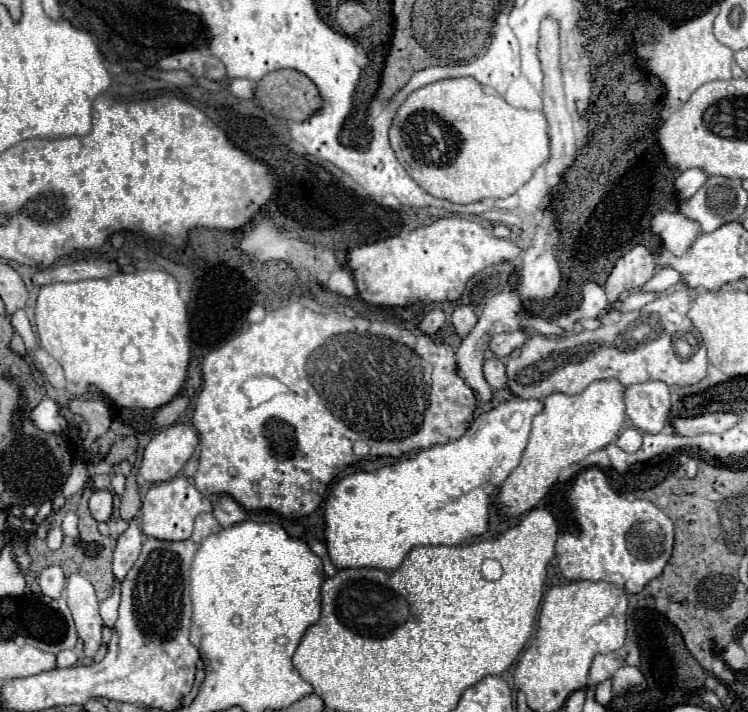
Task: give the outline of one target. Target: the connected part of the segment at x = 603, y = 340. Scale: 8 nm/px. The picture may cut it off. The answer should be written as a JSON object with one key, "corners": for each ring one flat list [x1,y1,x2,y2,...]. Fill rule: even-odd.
{"corners":[[677,289,647,303,641,311,623,313,619,323,607,323,595,331,581,331,549,339,535,333,521,355,509,359,507,387,523,399,545,399,549,391,567,395,581,393,593,379,617,377,625,385,663,381,669,385,693,385,707,373,707,351,699,331,687,317,691,295,687,289],[631,335,653,335,653,339,635,341],[553,357,553,369,547,363]]}

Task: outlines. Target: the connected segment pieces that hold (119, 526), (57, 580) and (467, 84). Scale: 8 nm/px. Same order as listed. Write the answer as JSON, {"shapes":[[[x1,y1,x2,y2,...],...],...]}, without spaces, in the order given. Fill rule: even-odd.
{"shapes":[[[111,517,109,521,99,523,99,531,107,537,113,537,113,539,117,539,125,529,127,529,127,521,123,521,119,517]],[[53,565,53,567,47,567,41,577,39,577,39,585,41,585,41,591,43,595,47,597,53,597,57,599,65,587,65,573,61,567]],[[449,77,425,85,407,97,391,125,391,147,407,173,433,197,451,203,475,203,481,199,503,199,523,187,549,157,547,117,543,111,517,109,499,95,487,95,473,77],[415,111,437,113,463,141,461,151,449,165,433,165,413,159,409,145,401,137,401,125]]]}

